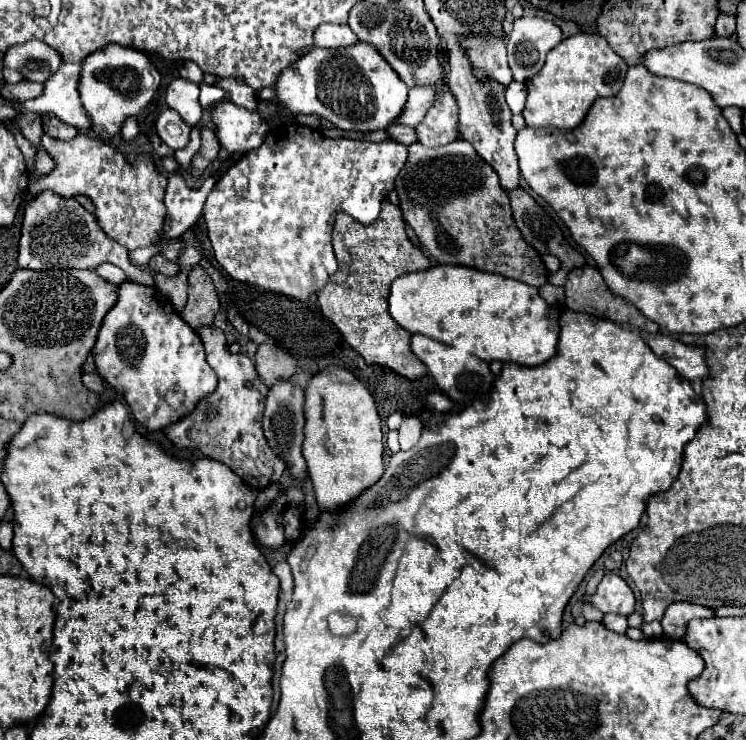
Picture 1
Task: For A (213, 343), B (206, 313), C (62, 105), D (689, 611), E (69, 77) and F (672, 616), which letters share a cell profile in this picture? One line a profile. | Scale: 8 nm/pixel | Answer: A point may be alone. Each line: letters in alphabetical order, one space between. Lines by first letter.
A
B
C E
D F

